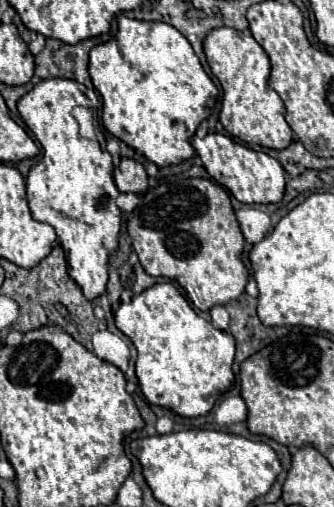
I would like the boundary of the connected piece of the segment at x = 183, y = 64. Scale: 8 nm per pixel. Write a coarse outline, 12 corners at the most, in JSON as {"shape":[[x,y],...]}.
{"shape":[[119,16],[91,50],[103,126],[159,168],[219,90],[171,24]]}

